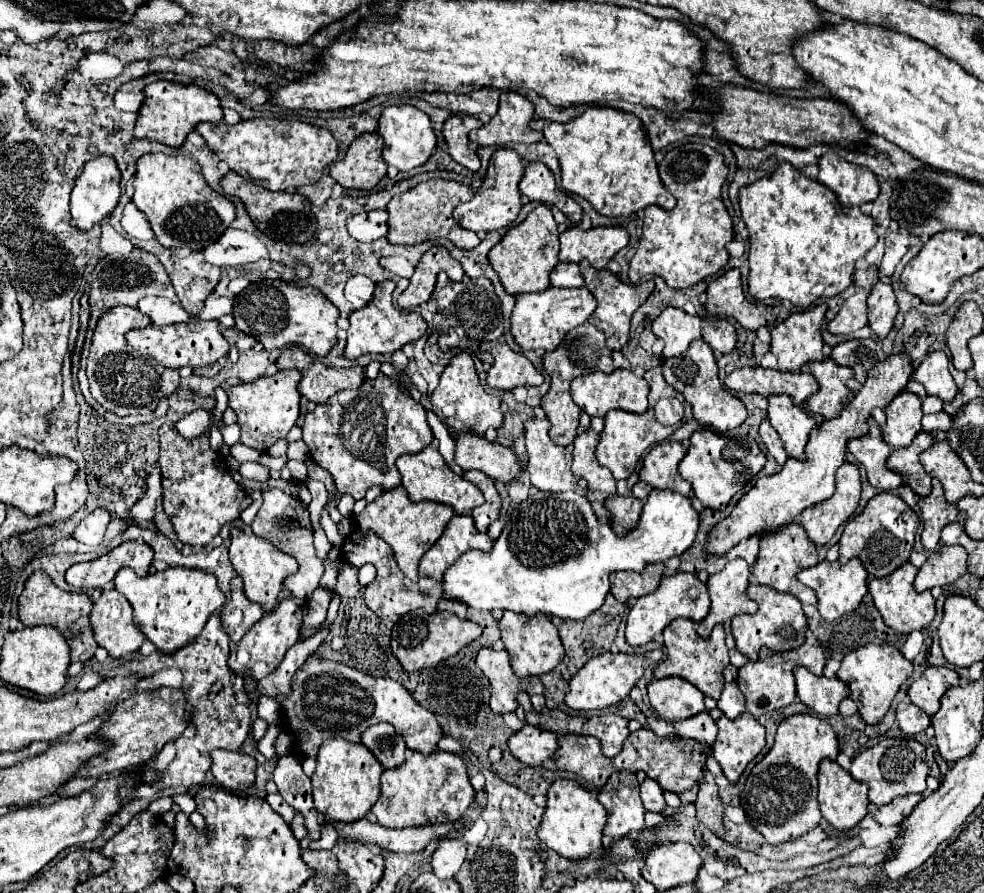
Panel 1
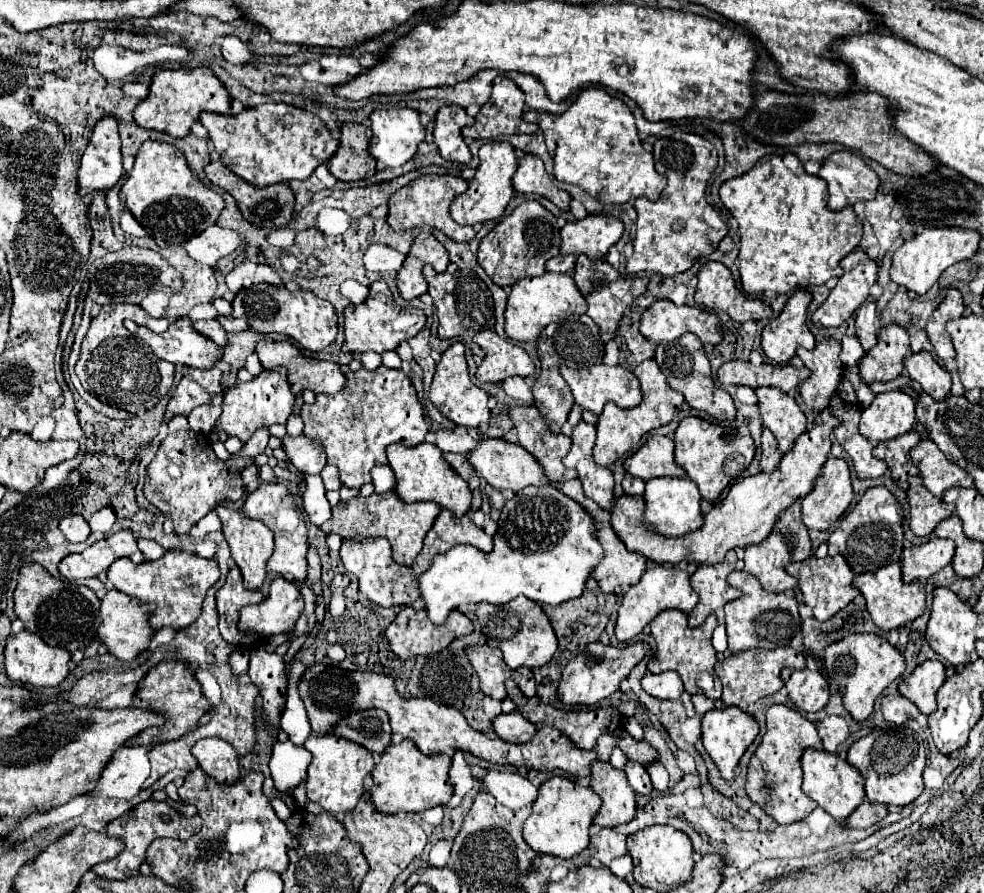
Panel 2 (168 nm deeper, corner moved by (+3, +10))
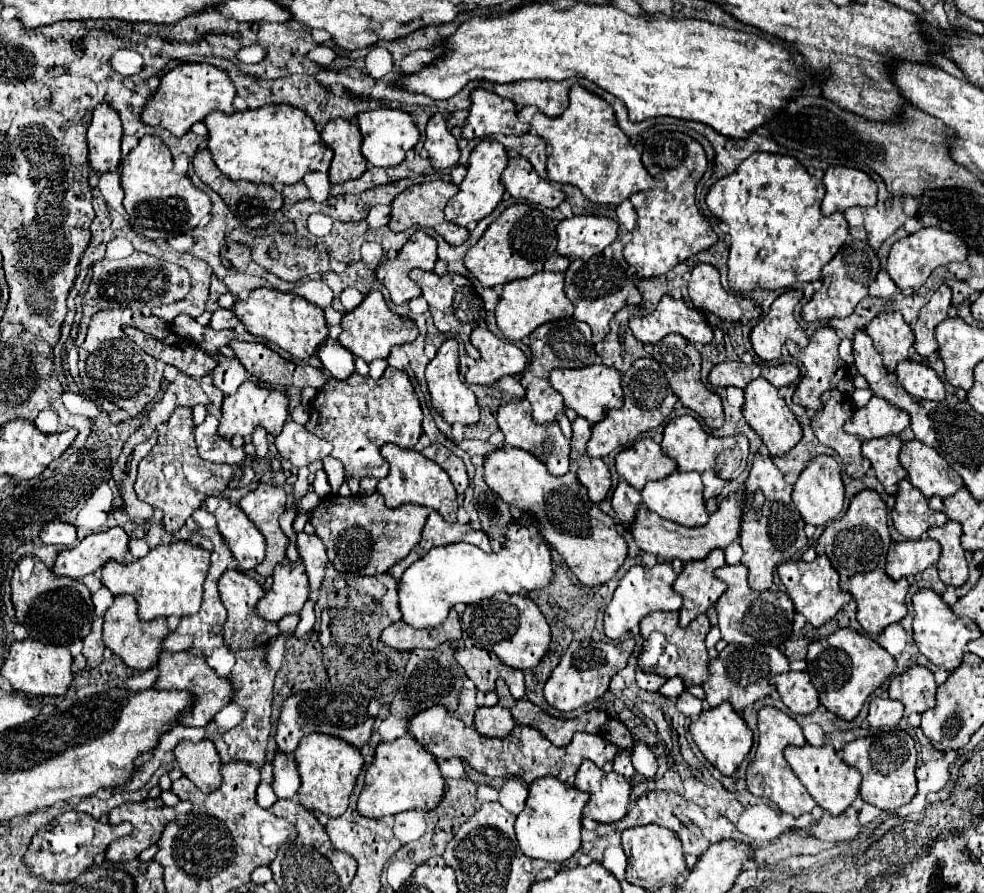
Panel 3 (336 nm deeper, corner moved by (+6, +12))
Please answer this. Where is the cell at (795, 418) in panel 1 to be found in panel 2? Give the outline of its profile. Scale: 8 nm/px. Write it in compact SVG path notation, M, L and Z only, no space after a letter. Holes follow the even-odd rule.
M757 388L757 406L763 426L773 432L779 450L785 454L793 448L795 440L805 432L807 418L797 402L779 388Z

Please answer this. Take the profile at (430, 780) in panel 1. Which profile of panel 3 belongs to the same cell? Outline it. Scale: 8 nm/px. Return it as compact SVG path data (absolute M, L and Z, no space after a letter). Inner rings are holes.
M402 736L376 748L374 762L366 770L364 790L358 800L358 812L368 818L384 818L414 808L432 810L442 800L444 786L446 784L436 758L412 736Z

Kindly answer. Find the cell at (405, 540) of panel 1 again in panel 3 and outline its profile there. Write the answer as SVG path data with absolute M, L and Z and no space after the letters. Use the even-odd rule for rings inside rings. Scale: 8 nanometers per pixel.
M378 492L370 496L326 496L310 522L316 528L316 536L324 542L328 560L338 572L378 576L384 574L390 566L404 560L410 550L420 542L422 528L426 524L430 510L416 504L404 504L398 508L388 508L384 496Z

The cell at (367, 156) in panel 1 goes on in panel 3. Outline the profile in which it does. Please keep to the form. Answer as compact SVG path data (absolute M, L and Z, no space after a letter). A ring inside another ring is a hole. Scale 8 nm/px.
M342 118L330 120L322 130L322 138L334 150L334 160L328 170L334 184L356 180L366 172L366 160L360 152L362 134L356 124Z

